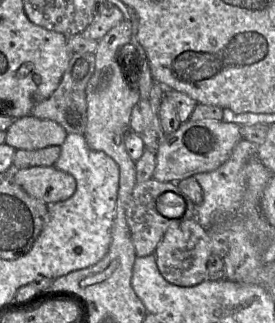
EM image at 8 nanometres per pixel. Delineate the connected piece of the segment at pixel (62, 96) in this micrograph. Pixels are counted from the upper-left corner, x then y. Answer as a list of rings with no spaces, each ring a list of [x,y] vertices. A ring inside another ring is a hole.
[[[74,53],[57,89],[49,98],[37,103],[31,115],[57,122],[68,134],[83,135],[87,124],[86,87],[94,70],[95,53]]]

